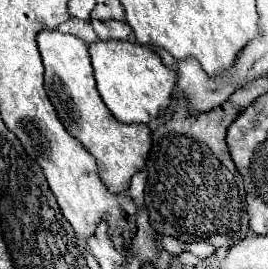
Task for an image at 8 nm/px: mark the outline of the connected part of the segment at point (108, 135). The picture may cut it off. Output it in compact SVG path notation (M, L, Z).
M40 31L36 41L44 61L44 87L62 125L90 151L90 155L94 155L102 183L112 193L124 193L132 175L144 167L144 159L152 143L148 125L118 123L104 107L104 101L96 89L88 45L82 39L60 31Z

